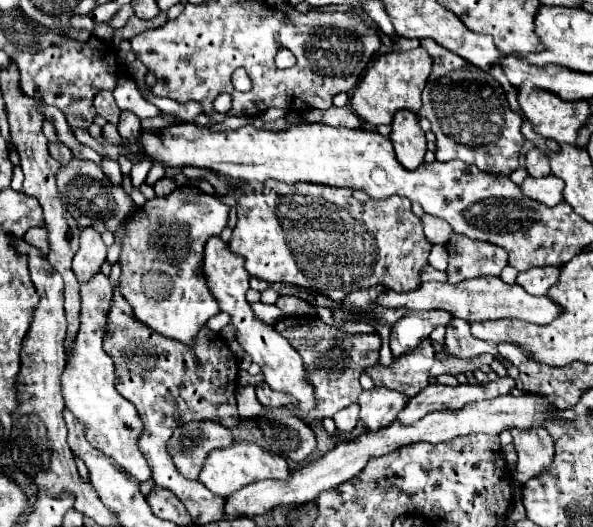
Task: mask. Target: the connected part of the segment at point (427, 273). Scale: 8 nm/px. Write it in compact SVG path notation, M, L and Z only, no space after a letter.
M425 264L423 270L421 270L421 282L427 282L427 280L447 280L447 274L435 270L435 268L429 266L429 264Z

